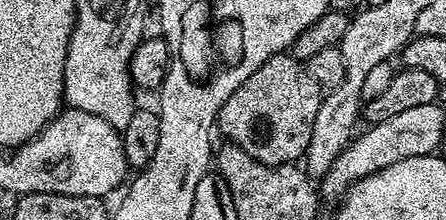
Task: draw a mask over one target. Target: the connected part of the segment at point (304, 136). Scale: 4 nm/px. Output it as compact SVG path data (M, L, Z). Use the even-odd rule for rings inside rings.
M287 52L274 55L226 99L226 103L220 109L216 117L218 133L224 136L225 142L242 147L246 155L258 159L263 165L291 165L303 158L304 152L308 150L310 135L314 131L314 119L318 116L318 107L322 100L322 90L318 83L310 75L307 64L294 59Z

